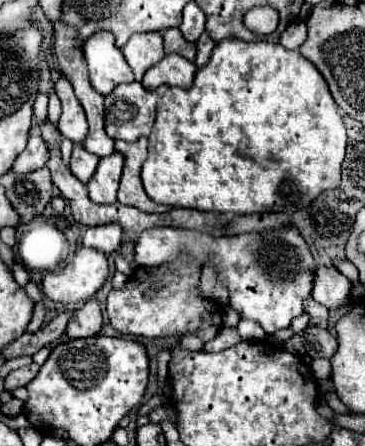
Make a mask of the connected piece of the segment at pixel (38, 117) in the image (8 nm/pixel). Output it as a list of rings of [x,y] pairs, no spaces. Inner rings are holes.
[[[37,93],[35,105],[33,105],[33,113],[35,113],[35,121],[41,123],[47,115],[47,95],[45,93]]]

